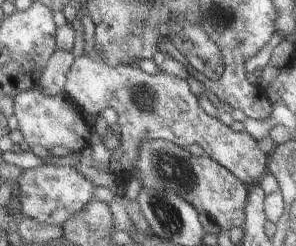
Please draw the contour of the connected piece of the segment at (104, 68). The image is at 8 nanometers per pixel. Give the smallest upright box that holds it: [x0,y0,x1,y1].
[63,55,267,184]

